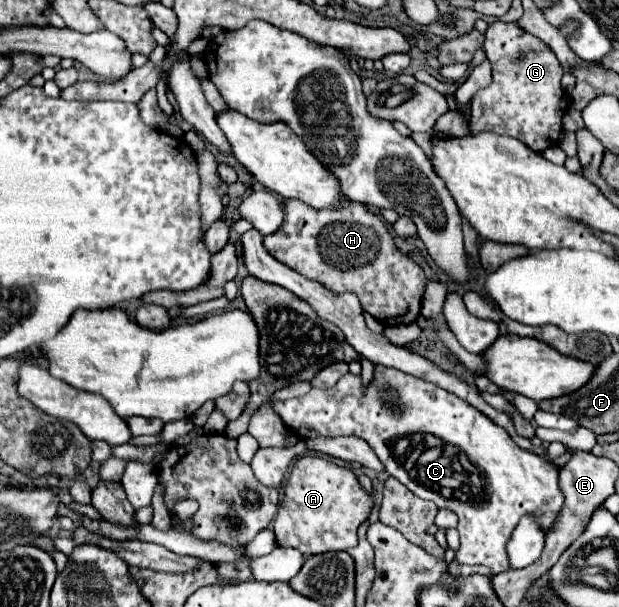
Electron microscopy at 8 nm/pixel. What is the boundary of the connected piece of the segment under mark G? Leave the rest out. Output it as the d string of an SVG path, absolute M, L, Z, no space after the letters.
M496 21L485 32L485 54L493 66L493 82L471 98L471 132L489 130L509 134L535 152L557 146L561 136L561 118L569 110L569 98L561 88L563 68L555 52L517 22Z

